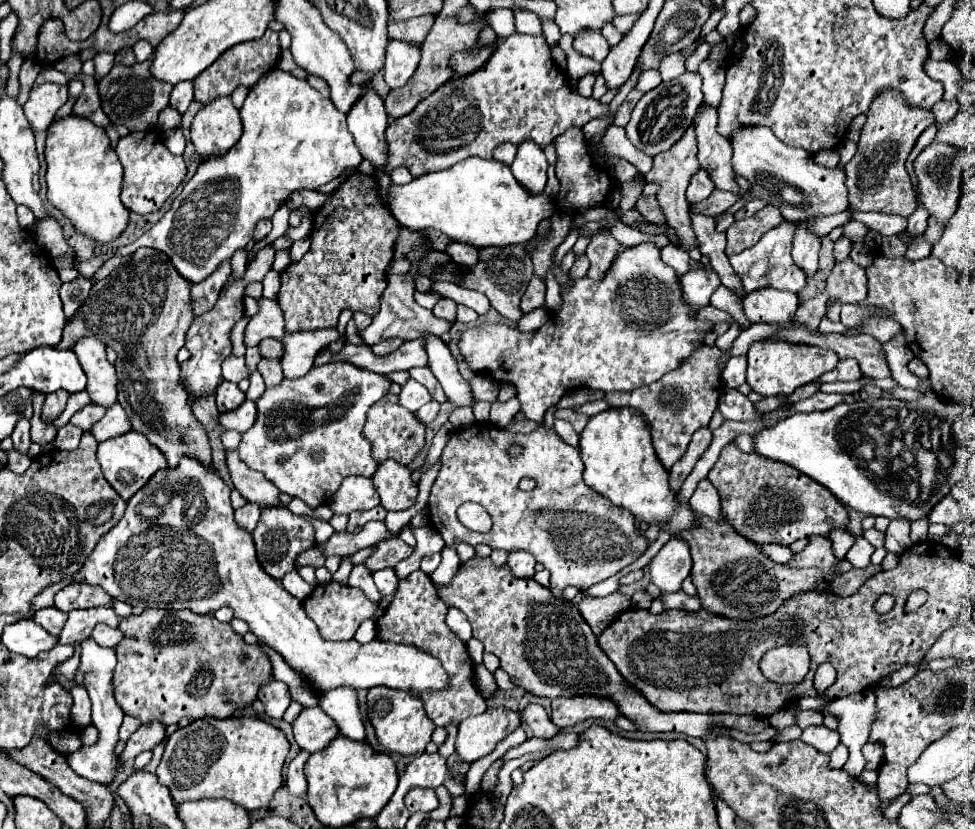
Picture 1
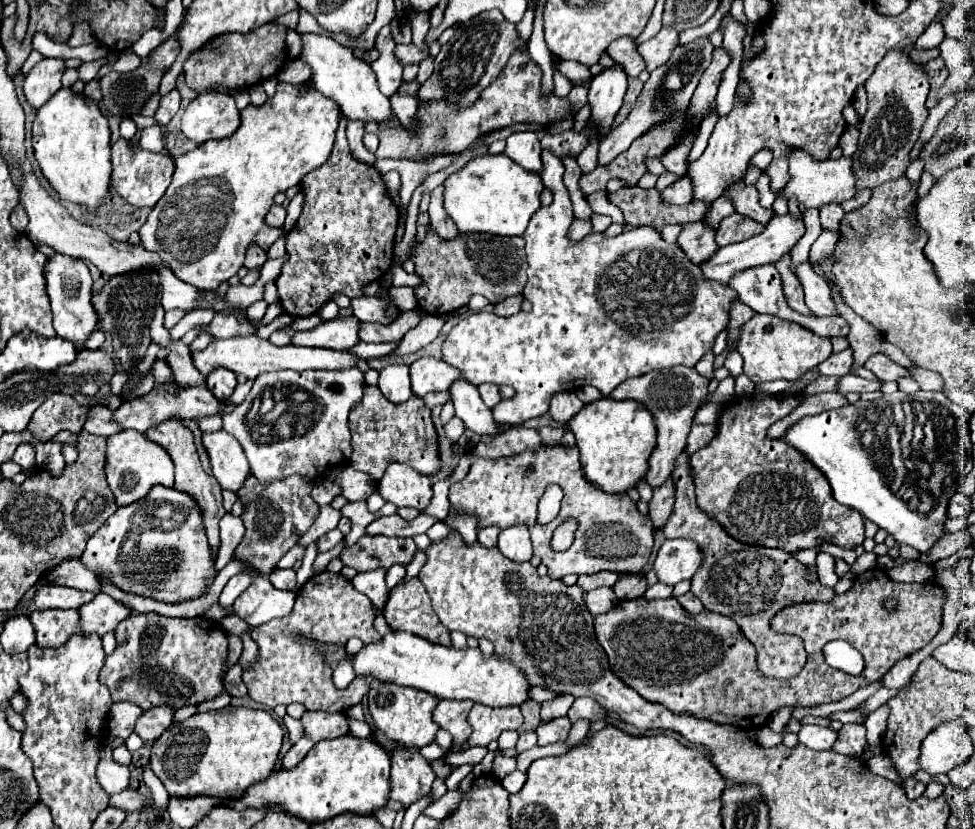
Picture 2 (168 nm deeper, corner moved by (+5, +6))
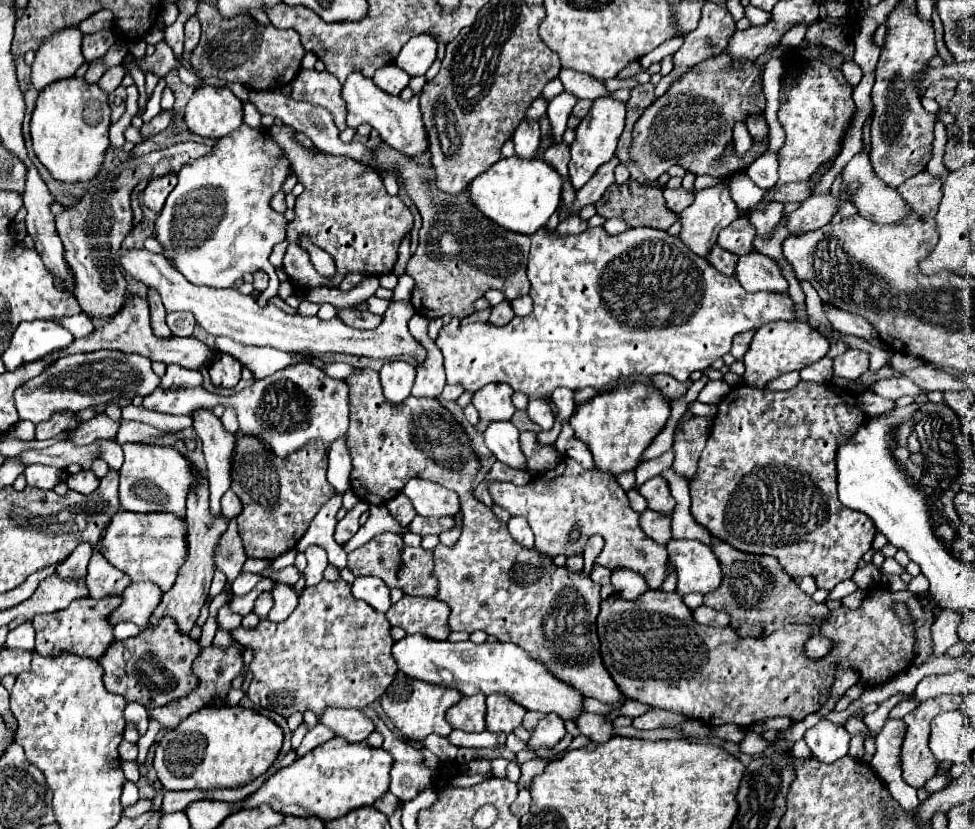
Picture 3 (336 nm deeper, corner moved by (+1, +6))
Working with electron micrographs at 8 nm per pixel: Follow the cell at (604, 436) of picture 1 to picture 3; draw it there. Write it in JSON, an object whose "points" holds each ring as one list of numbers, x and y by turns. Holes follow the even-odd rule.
{"points":[[648,382,618,386,610,392,598,394,590,402,580,404,570,418,570,426,576,438,590,448,594,466,612,476,620,476,624,472,636,470,644,456,644,450,662,432,668,416,670,404,666,402,666,398,660,398,658,390]]}

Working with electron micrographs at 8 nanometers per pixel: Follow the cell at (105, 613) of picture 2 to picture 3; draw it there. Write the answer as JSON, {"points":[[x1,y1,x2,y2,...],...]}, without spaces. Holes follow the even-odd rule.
{"points":[[132,582,124,594,122,594,122,602,120,606,108,616,108,622,120,624,120,622,134,622,140,628,144,628,154,612,154,608,158,606,162,598,162,590,158,590,156,584,152,582]]}

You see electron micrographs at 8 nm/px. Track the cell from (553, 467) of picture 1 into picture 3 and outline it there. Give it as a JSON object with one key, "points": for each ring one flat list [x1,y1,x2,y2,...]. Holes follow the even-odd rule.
{"points":[[562,458,562,462,544,472,542,476,530,480,524,486,516,486,512,482,488,482,488,492,500,508,508,510,512,516,524,516,536,536,536,550,548,556,564,554,566,558,582,554,586,540,594,534,604,538,604,548,594,558,594,566,604,568,628,568,644,576,650,588,660,588,666,578,668,554,666,546,656,544,652,538,644,534,640,528,640,514,630,508,628,496,616,478,610,474,602,474,600,470,586,470,572,458],[580,526,580,538,576,544,568,542,568,532]]}

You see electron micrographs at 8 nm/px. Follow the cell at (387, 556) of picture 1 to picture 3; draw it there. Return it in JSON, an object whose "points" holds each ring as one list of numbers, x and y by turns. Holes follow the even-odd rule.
{"points":[[384,532,374,536,370,542,366,542,364,546,356,548,354,552,348,554,348,568,356,574,356,576,378,576,382,578,390,588,398,586,404,590,404,594,410,596,436,596,436,578,432,574,434,564,432,564,432,552,424,550,424,548,414,548,414,546,406,546,402,542,400,534,392,534,392,532]]}

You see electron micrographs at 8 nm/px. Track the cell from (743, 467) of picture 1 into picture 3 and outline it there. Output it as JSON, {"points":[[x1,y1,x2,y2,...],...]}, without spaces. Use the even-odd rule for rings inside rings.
{"points":[[800,382,798,386,794,386,792,390,786,390,786,392,770,392,766,388,764,390,754,390,752,386,746,386,746,384,732,388,730,394,718,404,718,414,714,418,714,426,712,426,710,438,706,442,706,448,700,454,698,474,690,482,690,498,692,498,690,512,692,512,694,520,698,524,702,524,710,534,718,536,720,540,726,540,728,544,734,544,742,552,776,556,782,562,784,570,792,578,814,576,818,588,832,590,838,582,842,582,846,578,852,578,854,570,858,568,858,560,872,546,872,538,876,534,874,524,870,522,870,518,866,518,866,514,858,514,854,510,846,510,846,506,842,506,838,502,838,496,836,496,836,466,834,466,834,454,836,454,838,442,842,442,842,438,848,438,850,434,854,434,856,426,864,420,864,414,856,408,856,402,858,400,856,400,856,394,852,390,842,390,842,388,836,388,834,384]]}

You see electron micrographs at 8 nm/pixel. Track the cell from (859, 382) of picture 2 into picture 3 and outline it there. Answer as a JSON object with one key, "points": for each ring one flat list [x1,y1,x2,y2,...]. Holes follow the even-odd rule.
{"points":[[882,378,882,380,876,380,872,386,870,386,870,392,882,396,882,398,890,398,890,400,896,400,904,394,910,394,910,396,916,396,916,394,922,394,922,390,918,386,914,386,910,380,906,378]]}

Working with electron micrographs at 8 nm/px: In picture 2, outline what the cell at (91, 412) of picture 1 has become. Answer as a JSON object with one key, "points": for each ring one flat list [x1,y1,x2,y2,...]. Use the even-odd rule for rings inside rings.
{"points":[[94,406,86,414,84,430,90,432,90,434,98,434,98,436,110,436,110,434,120,432,122,428,114,422,110,408,106,408,106,406]]}

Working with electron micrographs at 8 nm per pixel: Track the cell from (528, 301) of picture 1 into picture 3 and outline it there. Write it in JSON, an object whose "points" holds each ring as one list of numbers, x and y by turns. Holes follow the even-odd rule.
{"points":[[504,300,504,302,500,302,498,306,494,306,494,308,492,308,490,322,492,322,492,324,496,324,496,326,504,326,504,324,508,324,514,316,516,316,516,314,514,314,514,310,512,310,510,302,508,302,508,300]]}

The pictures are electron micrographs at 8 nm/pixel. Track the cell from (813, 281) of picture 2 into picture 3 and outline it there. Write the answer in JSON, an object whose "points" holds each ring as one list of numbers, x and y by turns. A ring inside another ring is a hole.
{"points":[[824,304,824,314,830,320,832,328,842,334,852,334,858,338,878,338,878,332,874,330,874,326,858,314,850,314,830,304]]}

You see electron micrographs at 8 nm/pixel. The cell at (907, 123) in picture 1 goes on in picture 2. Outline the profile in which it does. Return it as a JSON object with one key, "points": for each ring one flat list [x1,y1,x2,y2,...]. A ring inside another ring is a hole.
{"points":[[888,50,874,74,866,80,868,112,860,124,858,150,852,156,858,190,874,188,906,174,906,168,910,166,910,152,918,140,922,124,928,118,928,110,924,106,928,88,930,84,924,64,914,62,902,50]]}

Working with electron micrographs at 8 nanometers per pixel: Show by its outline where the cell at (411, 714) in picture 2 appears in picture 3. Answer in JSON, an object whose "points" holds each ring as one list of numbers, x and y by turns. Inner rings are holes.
{"points":[[398,674,390,684,390,688,380,696,380,704,386,716,392,720,392,724,404,738,412,742,422,742,430,734,448,736,452,732,452,726,446,722,444,714,460,698,462,694,458,694,458,690,442,690,442,686,426,686,426,682,414,682,414,678,402,678,402,674]]}

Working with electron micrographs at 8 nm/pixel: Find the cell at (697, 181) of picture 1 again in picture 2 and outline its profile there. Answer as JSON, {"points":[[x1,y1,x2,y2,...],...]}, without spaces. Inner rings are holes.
{"points":[[686,176,674,184,670,184,664,192,662,192,662,200,670,202,670,204,690,204,692,202,692,180]]}

